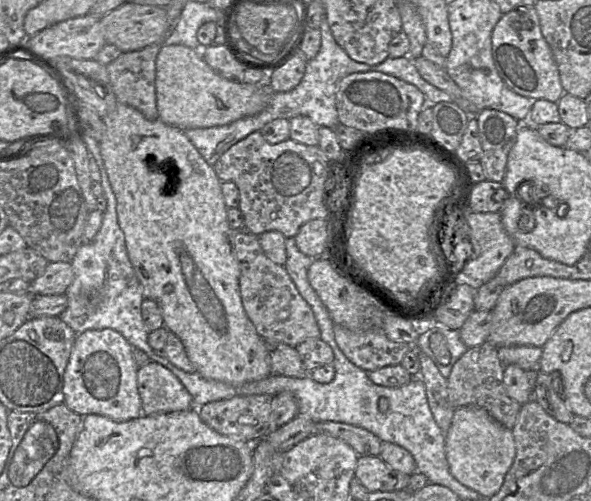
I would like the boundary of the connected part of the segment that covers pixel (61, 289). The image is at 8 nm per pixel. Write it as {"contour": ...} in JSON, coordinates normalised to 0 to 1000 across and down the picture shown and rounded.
{"contour":[[[83,523],[74,545],[51,563],[51,583],[58,589],[108,587],[125,555],[117,523]]]}

